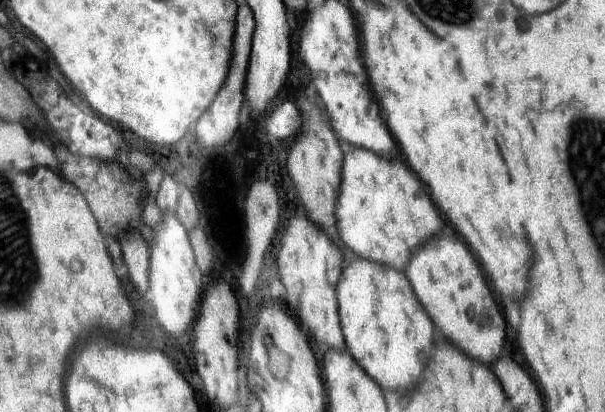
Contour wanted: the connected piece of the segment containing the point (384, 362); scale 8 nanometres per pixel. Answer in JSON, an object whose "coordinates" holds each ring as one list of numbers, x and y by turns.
{"coordinates":[[357,258,343,267,336,297,346,348,357,364,382,389,415,388,433,356,437,328,415,296,405,272]]}

